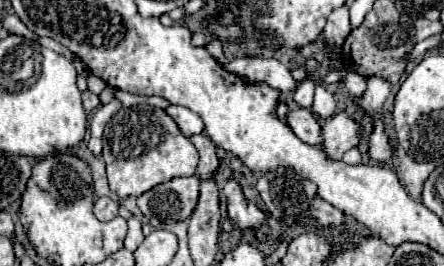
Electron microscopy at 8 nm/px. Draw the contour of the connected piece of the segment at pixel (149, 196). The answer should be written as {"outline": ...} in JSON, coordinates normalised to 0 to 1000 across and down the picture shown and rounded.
{"outline":[[[426,662],[426,669],[390,669],[381,684],[367,684],[349,707],[340,707],[336,722],[318,729],[309,744],[309,774],[318,782],[318,797],[331,820],[354,820],[358,835],[376,842],[376,835],[403,835],[403,827],[421,827],[430,820],[444,752],[448,752],[448,669],[444,662]]]}

